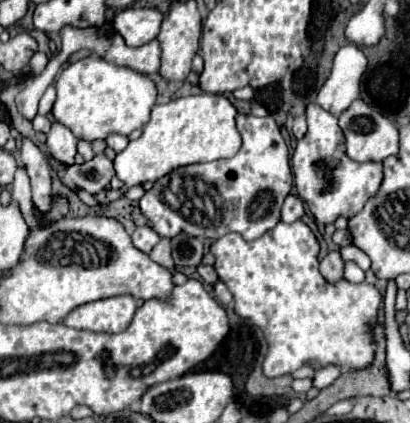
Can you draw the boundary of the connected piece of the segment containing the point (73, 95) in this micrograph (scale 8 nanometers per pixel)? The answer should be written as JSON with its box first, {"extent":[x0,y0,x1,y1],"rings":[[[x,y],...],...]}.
{"extent":[53,57,155,141],"rings":[[[85,57],[71,63],[61,71],[57,79],[57,101],[53,117],[69,127],[75,137],[85,141],[107,139],[109,133],[129,135],[133,129],[143,127],[149,121],[149,113],[155,105],[155,83],[129,67],[113,65],[101,57]]]}

